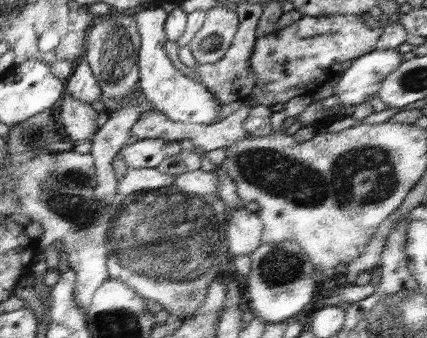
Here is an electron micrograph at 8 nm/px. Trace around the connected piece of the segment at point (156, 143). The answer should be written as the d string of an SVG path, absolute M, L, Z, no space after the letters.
M161 138L139 139L133 144L126 145L116 154L124 160L127 168L157 168L167 157L164 153L164 144L170 140Z

